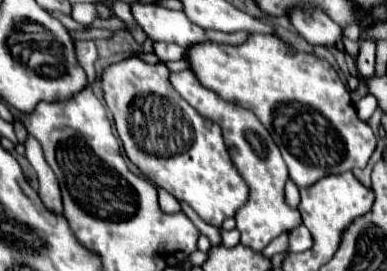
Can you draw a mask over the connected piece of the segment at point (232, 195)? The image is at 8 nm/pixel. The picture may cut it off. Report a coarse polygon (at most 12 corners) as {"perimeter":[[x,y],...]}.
{"perimeter":[[161,62],[101,72],[127,158],[219,228],[247,200]]}

